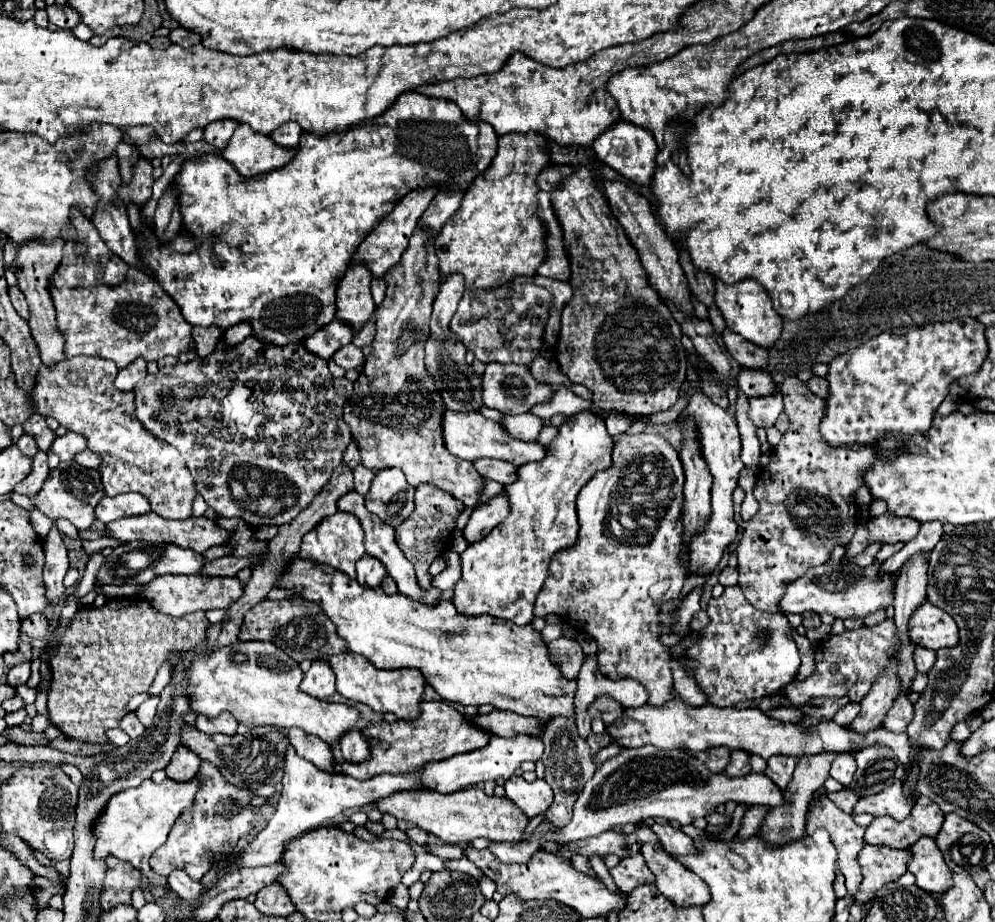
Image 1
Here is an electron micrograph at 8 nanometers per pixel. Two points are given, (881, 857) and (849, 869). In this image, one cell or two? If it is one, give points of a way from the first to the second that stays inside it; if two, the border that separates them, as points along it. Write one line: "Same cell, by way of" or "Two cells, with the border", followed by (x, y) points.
Two cells, with the border (852, 897), (856, 894), (856, 891), (859, 889), (859, 886), (862, 882), (861, 867), (858, 865), (857, 856), (866, 845)

